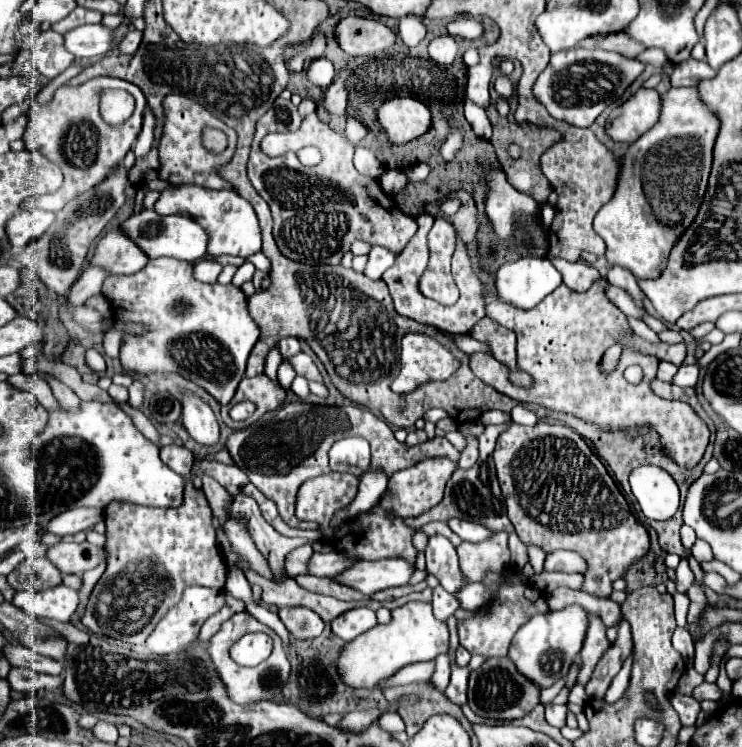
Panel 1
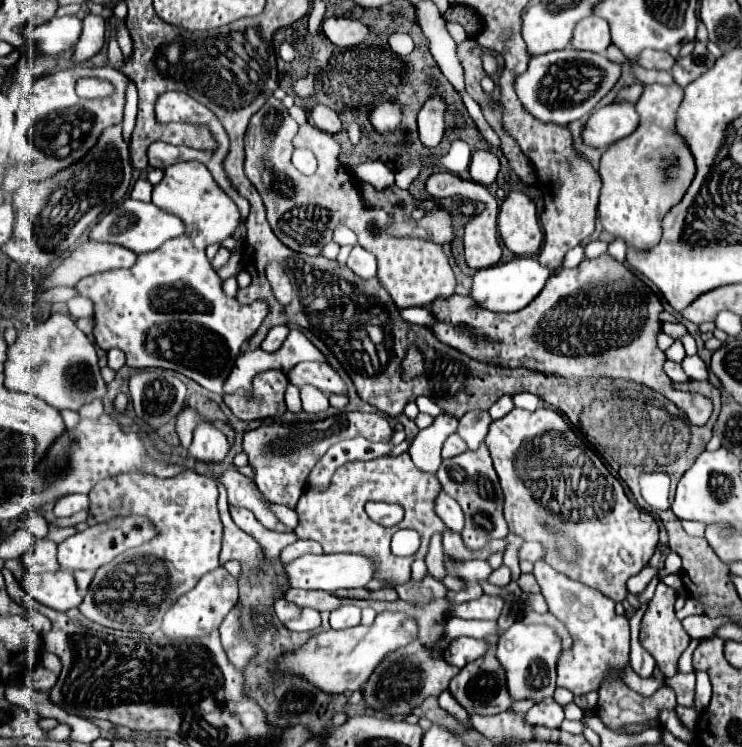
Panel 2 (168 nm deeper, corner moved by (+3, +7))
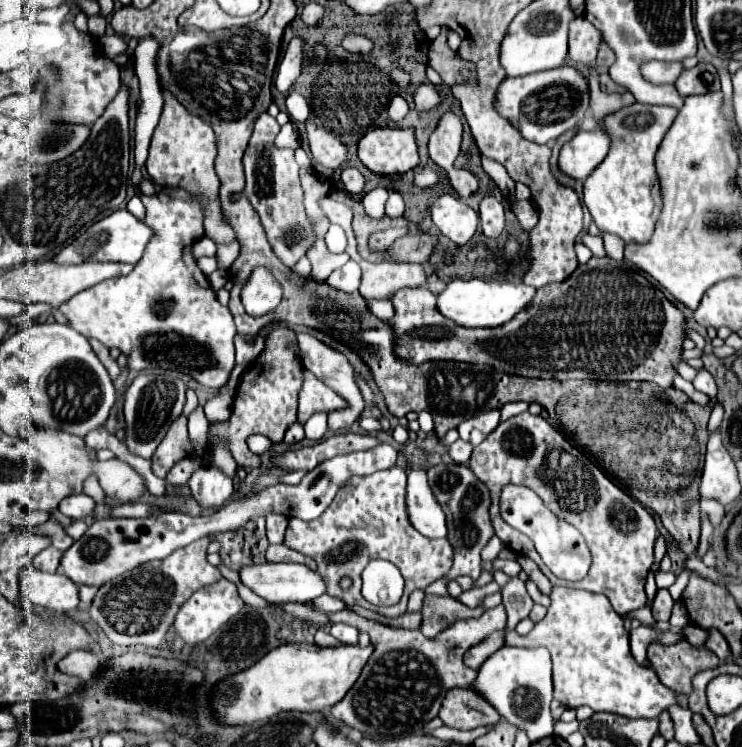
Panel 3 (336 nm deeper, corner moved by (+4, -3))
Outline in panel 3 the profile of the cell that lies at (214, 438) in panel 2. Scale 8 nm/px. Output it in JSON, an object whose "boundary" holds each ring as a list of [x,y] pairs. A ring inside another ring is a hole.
{"boundary":[[[216,466],[200,468],[188,484],[194,500],[204,508],[220,508],[234,492],[232,480],[224,476]]]}

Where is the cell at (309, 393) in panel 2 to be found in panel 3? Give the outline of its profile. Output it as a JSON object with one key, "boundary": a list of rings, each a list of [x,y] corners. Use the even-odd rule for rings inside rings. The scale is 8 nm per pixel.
{"boundary":[[[314,414],[306,424],[304,424],[304,430],[306,430],[306,438],[312,440],[312,442],[318,442],[326,436],[328,432],[328,424],[326,424],[326,414]]]}

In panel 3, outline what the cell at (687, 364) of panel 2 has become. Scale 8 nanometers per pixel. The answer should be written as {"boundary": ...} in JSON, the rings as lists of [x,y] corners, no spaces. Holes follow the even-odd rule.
{"boundary":[[[700,370],[698,372],[698,376],[696,376],[696,380],[694,380],[694,386],[700,390],[700,392],[704,392],[708,398],[716,398],[716,392],[718,392],[718,388],[716,388],[716,382],[714,382],[714,378],[712,378],[712,374],[708,372],[708,370]]]}

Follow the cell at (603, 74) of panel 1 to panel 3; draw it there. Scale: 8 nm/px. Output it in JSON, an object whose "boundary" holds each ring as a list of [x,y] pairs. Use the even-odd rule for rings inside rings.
{"boundary":[[[570,66],[560,68],[528,74],[522,78],[506,78],[496,90],[494,110],[506,118],[522,134],[522,138],[530,142],[548,144],[566,130],[576,128],[584,116],[584,108],[590,102],[584,76]]]}

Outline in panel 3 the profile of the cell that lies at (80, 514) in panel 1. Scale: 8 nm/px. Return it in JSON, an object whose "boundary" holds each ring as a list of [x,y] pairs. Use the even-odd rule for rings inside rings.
{"boundary":[[[74,494],[74,496],[64,498],[60,502],[58,510],[62,514],[66,514],[68,518],[72,518],[72,520],[80,520],[80,518],[90,516],[92,510],[94,510],[94,506],[96,506],[96,502],[90,496],[86,496],[86,494]]]}

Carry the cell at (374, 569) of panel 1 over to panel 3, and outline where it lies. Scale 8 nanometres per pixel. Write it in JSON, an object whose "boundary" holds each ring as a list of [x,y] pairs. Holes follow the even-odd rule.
{"boundary":[[[252,564],[252,566],[242,566],[240,572],[240,582],[244,586],[248,586],[254,594],[262,596],[266,602],[274,602],[274,604],[284,604],[284,602],[310,602],[316,596],[324,594],[326,584],[322,580],[322,576],[302,564]]]}

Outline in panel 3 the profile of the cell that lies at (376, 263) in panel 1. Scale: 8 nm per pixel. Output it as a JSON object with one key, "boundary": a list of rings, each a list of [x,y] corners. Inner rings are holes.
{"boundary":[[[350,260],[346,262],[342,268],[334,270],[328,278],[326,278],[326,284],[332,286],[334,290],[342,290],[342,292],[356,292],[358,286],[360,286],[360,266]]]}

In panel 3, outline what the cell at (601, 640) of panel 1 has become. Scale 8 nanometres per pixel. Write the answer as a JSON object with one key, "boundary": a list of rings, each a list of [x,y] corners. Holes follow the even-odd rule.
{"boundary":[[[554,588],[550,600],[552,606],[548,608],[548,614],[532,628],[532,632],[520,636],[514,630],[508,630],[506,644],[524,648],[548,648],[554,664],[554,700],[562,702],[566,708],[590,706],[594,712],[612,712],[626,718],[656,718],[660,712],[666,710],[666,706],[674,704],[674,692],[658,680],[654,670],[642,668],[630,654],[630,640],[628,632],[624,630],[624,620],[614,612],[604,594],[572,588]]]}

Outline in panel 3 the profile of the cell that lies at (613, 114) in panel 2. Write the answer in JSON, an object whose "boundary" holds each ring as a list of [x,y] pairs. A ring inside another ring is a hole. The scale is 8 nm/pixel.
{"boundary":[[[602,130],[578,132],[570,142],[562,146],[558,156],[558,168],[574,180],[584,180],[608,154],[608,140],[610,138],[606,138]]]}

